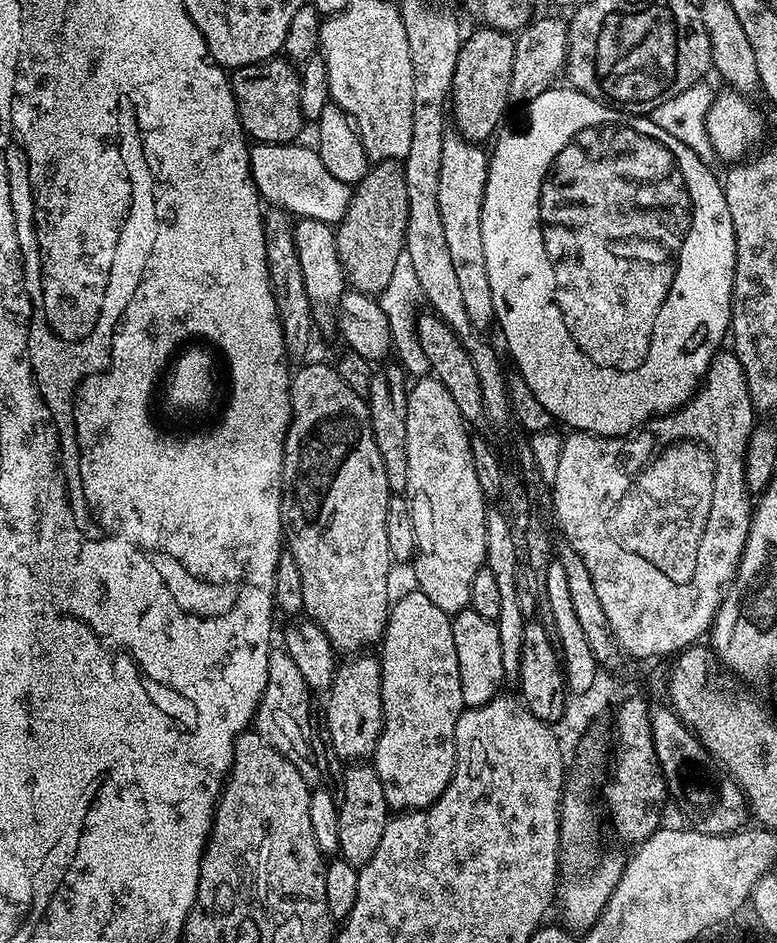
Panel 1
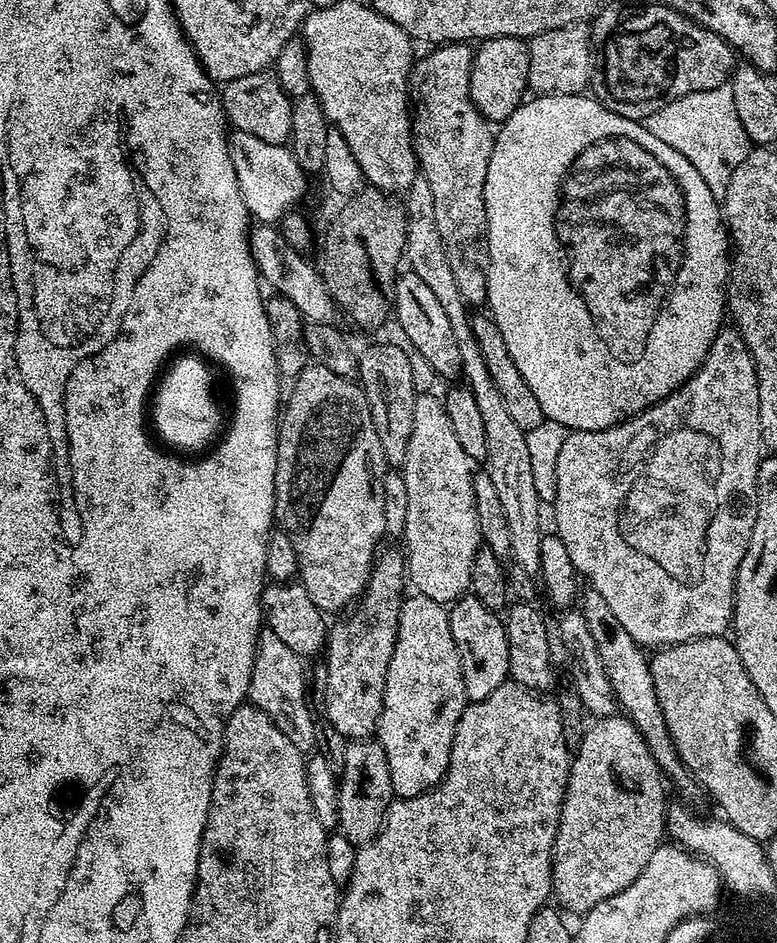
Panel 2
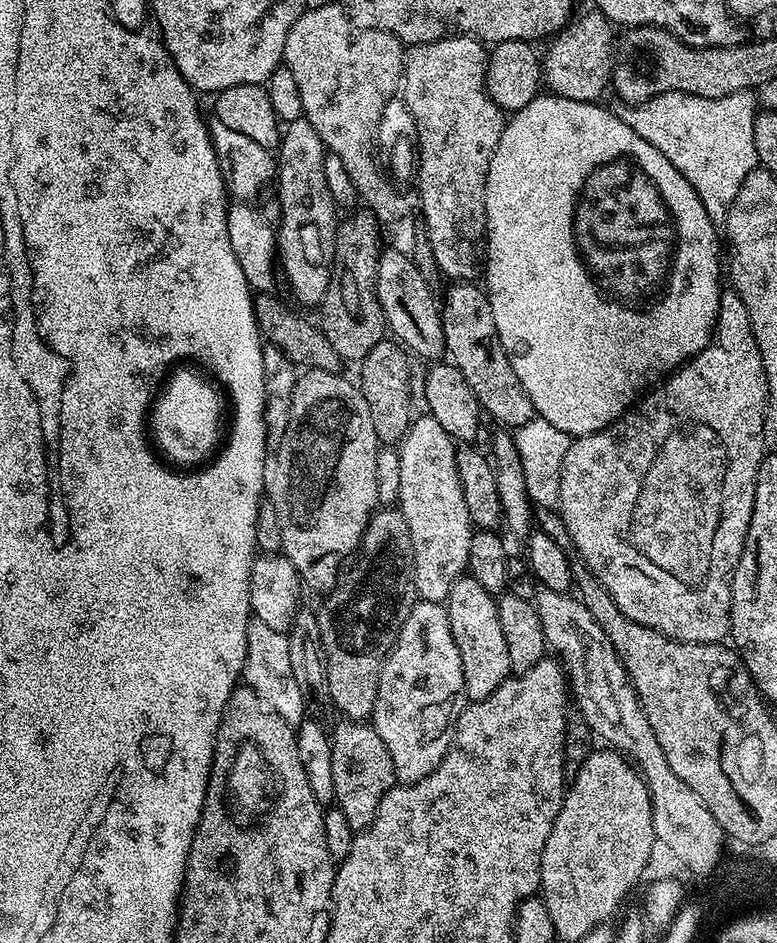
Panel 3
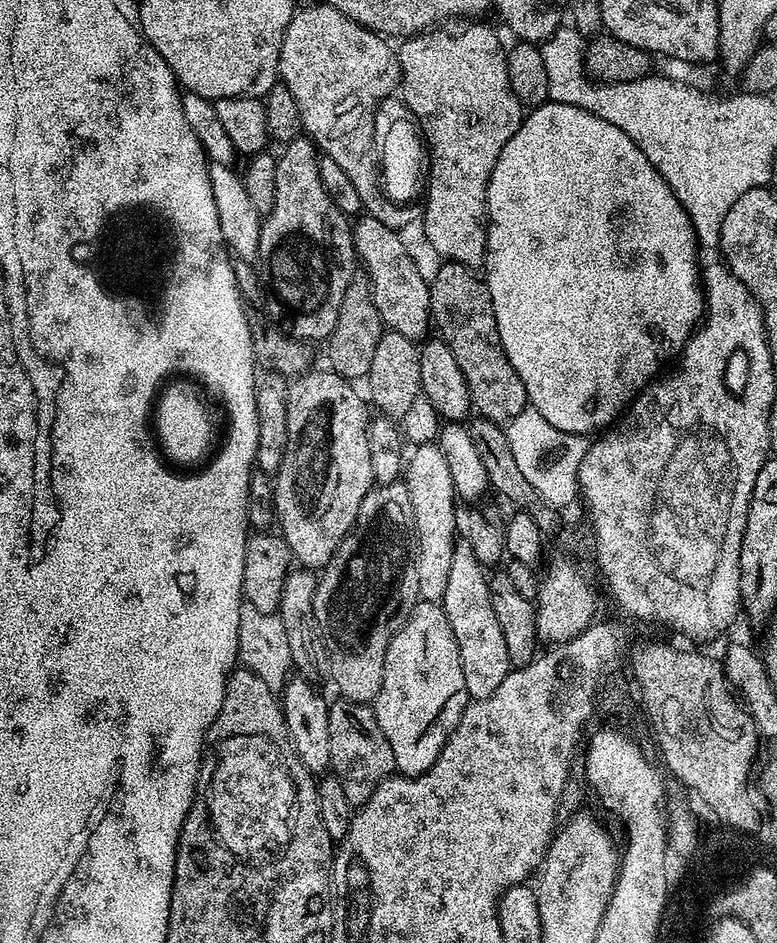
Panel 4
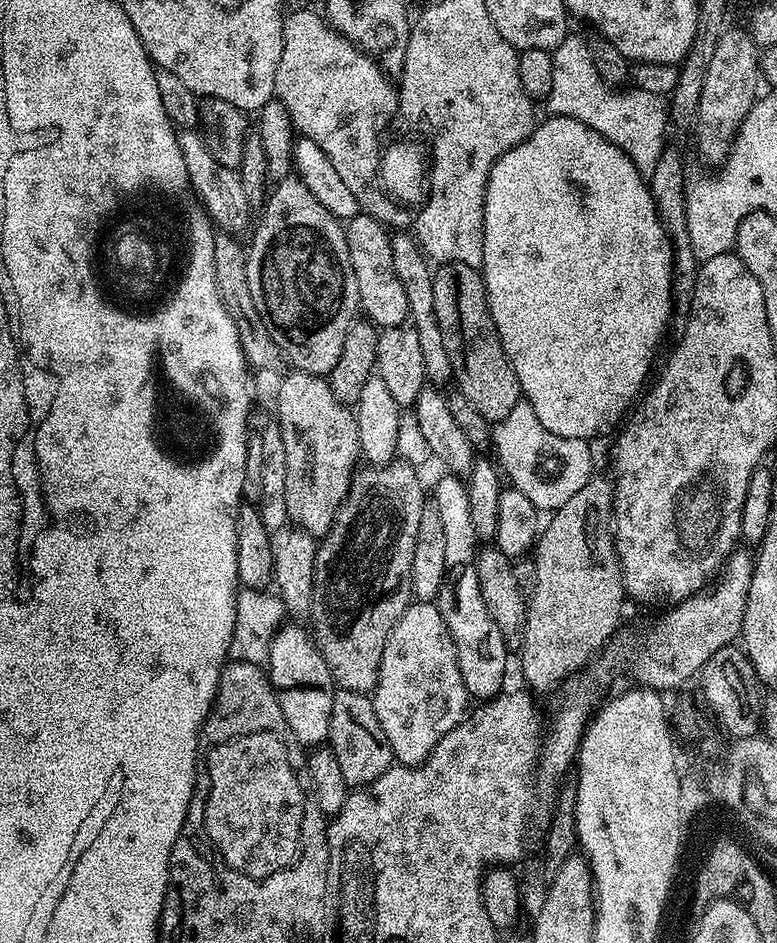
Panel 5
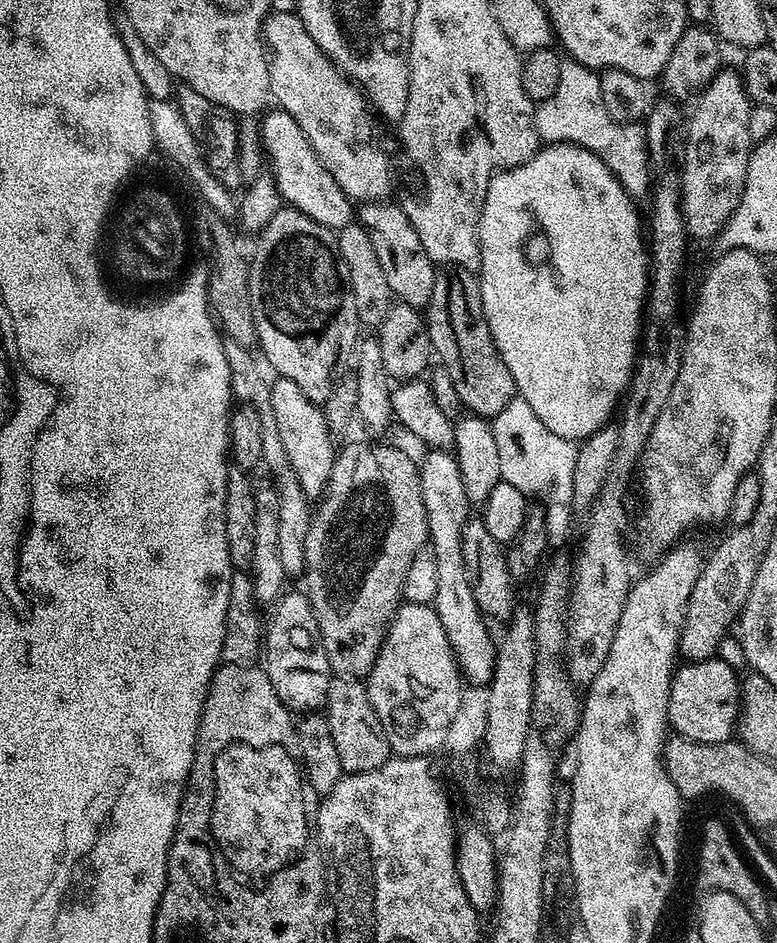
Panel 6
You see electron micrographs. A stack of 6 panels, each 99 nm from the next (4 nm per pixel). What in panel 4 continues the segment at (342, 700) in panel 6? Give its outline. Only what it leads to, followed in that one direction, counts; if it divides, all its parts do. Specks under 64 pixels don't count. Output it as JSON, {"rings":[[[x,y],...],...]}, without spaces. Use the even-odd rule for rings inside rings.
{"rings":[[[343,698],[333,699],[328,706],[328,729],[331,775],[342,782],[342,790],[353,806],[365,804],[382,781],[396,772],[394,750],[390,750],[390,742],[386,742],[386,734],[378,726],[375,707]]]}

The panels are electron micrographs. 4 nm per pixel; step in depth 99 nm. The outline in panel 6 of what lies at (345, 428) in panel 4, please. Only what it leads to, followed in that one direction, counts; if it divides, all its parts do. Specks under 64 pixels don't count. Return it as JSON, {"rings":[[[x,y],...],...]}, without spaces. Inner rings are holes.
{"rings":[[[283,378],[273,379],[270,402],[274,406],[274,418],[278,421],[278,438],[282,438],[282,446],[286,446],[286,458],[290,458],[290,466],[294,474],[298,474],[302,490],[310,498],[323,496],[338,451],[337,445],[332,445],[334,434],[328,428],[323,407],[310,402],[294,382]]]}

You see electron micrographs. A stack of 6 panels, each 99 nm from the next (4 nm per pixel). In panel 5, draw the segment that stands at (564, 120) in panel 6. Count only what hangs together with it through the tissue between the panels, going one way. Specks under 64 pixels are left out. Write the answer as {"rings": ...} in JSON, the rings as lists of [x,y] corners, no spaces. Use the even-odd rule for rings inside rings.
{"rings":[[[569,34],[569,36],[562,41],[552,53],[552,61],[554,62],[554,82],[550,86],[550,94],[546,101],[547,110],[551,115],[554,116],[565,116],[566,118],[574,118],[578,122],[582,122],[586,126],[590,126],[590,130],[596,130],[598,134],[602,134],[602,138],[606,138],[610,142],[614,142],[614,146],[618,146],[622,149],[625,154],[634,162],[634,166],[645,178],[651,177],[654,166],[658,166],[658,158],[665,150],[666,141],[664,141],[664,135],[670,131],[670,112],[666,107],[665,101],[661,97],[650,94],[649,92],[642,91],[641,88],[633,87],[632,92],[620,92],[624,90],[617,90],[613,85],[604,83],[604,80],[600,74],[598,74],[597,67],[594,66],[593,59],[590,58],[590,53],[587,49],[587,42],[583,35],[576,36],[576,34]]]}

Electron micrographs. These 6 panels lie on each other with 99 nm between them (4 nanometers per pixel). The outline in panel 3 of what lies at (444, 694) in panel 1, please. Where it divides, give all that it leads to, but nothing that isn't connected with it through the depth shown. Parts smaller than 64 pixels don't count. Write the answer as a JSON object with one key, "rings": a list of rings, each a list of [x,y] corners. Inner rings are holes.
{"rings":[[[417,599],[410,614],[406,614],[406,622],[402,622],[396,642],[384,660],[378,682],[378,698],[370,717],[378,738],[382,738],[382,742],[386,742],[386,750],[390,750],[397,781],[416,784],[440,765],[456,733],[456,719],[464,713],[468,703],[462,658],[458,654],[454,634],[450,634],[448,609],[441,602]]]}

